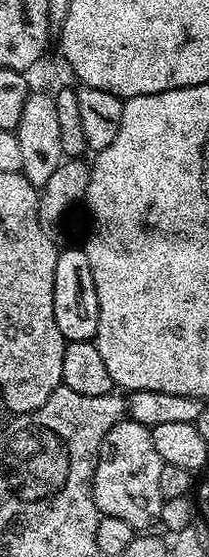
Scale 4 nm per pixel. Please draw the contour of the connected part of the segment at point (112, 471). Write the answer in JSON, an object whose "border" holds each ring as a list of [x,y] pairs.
{"border":[[[120,419],[107,437],[103,437],[103,445],[99,445],[99,457],[93,474],[93,500],[101,515],[119,517],[127,521],[135,529],[149,529],[161,518],[159,493],[159,473],[163,473],[165,462],[155,449],[152,430],[139,425],[134,419]]]}

